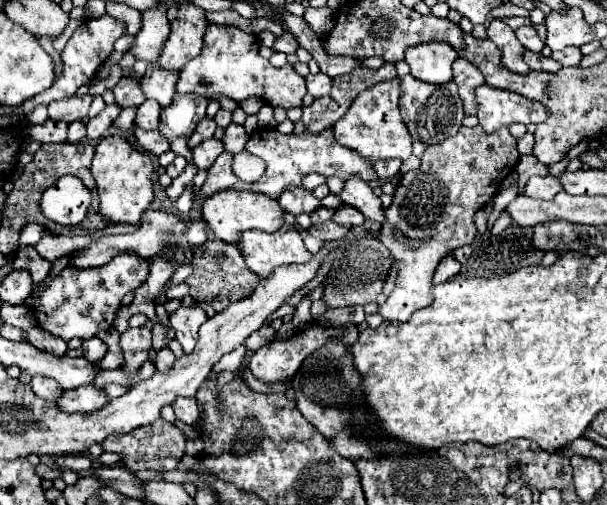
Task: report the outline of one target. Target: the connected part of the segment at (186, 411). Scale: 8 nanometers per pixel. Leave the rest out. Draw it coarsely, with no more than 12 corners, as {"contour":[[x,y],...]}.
{"contour":[[178,396],[172,404],[184,424],[198,420],[196,398]]}

